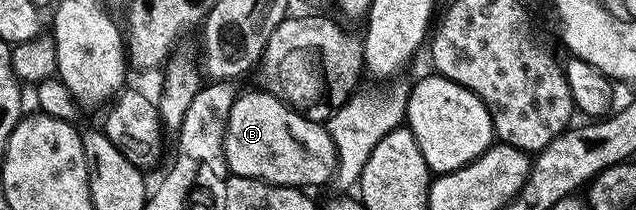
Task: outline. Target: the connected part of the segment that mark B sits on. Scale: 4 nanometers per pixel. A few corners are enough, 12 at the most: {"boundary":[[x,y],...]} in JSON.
{"boundary":[[269,92],[240,93],[228,173],[276,186],[332,183],[326,125]]}

